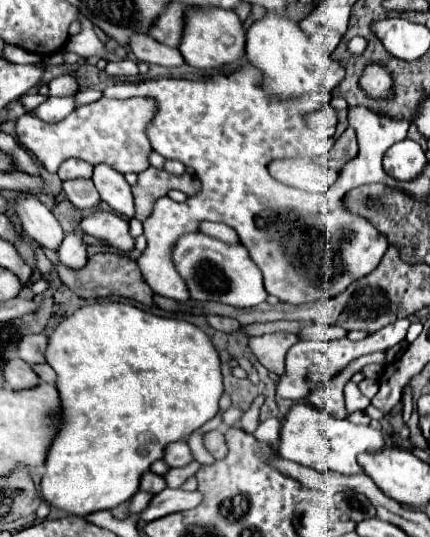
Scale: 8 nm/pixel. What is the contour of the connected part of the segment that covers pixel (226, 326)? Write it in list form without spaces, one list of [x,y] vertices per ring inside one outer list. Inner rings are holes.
[[[209,315],[207,323],[223,333],[235,333],[241,329],[241,323],[237,319],[229,319],[229,317],[219,317],[219,315]]]

